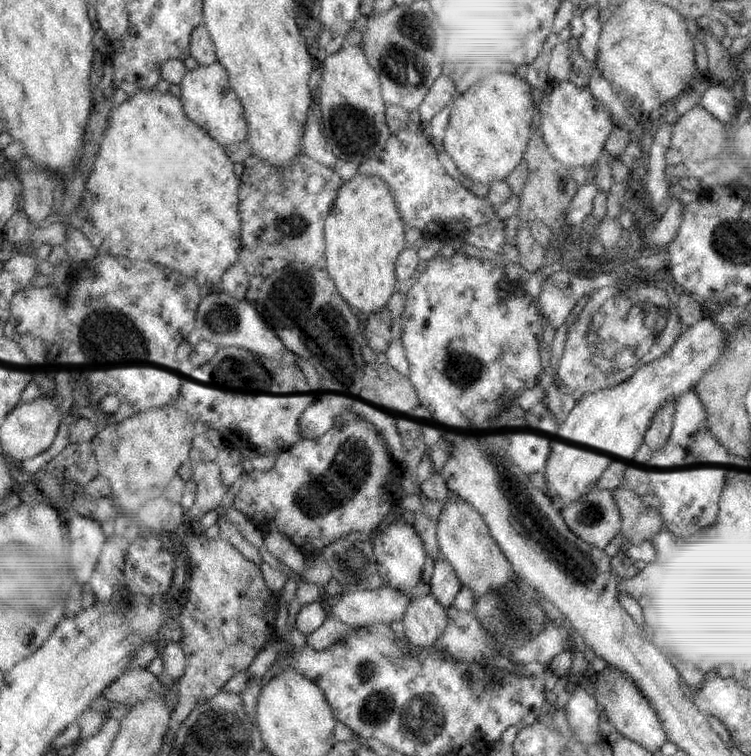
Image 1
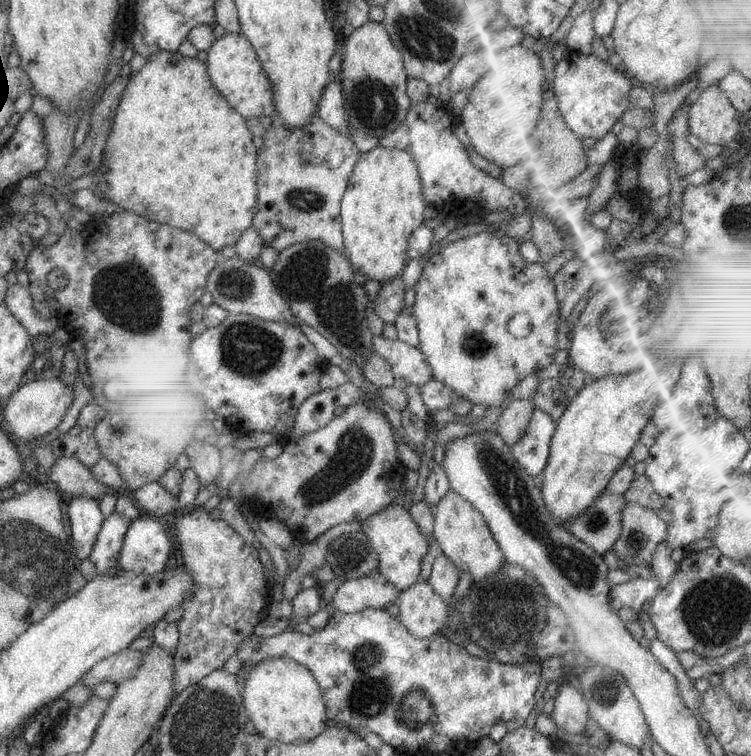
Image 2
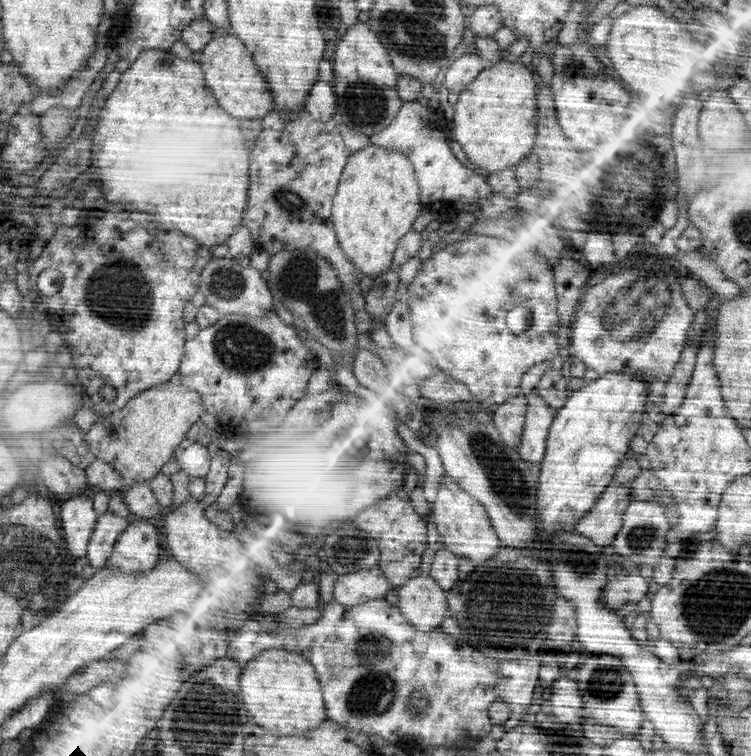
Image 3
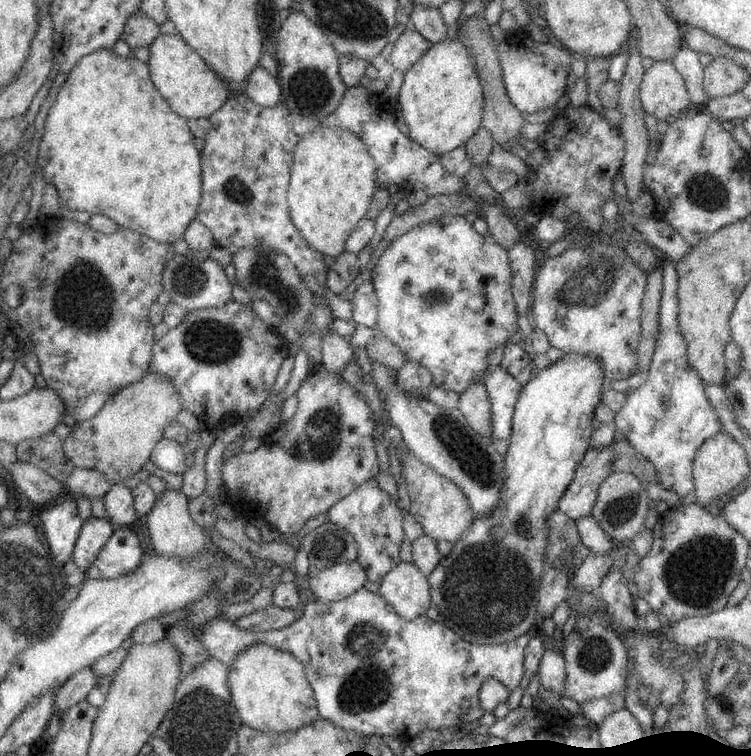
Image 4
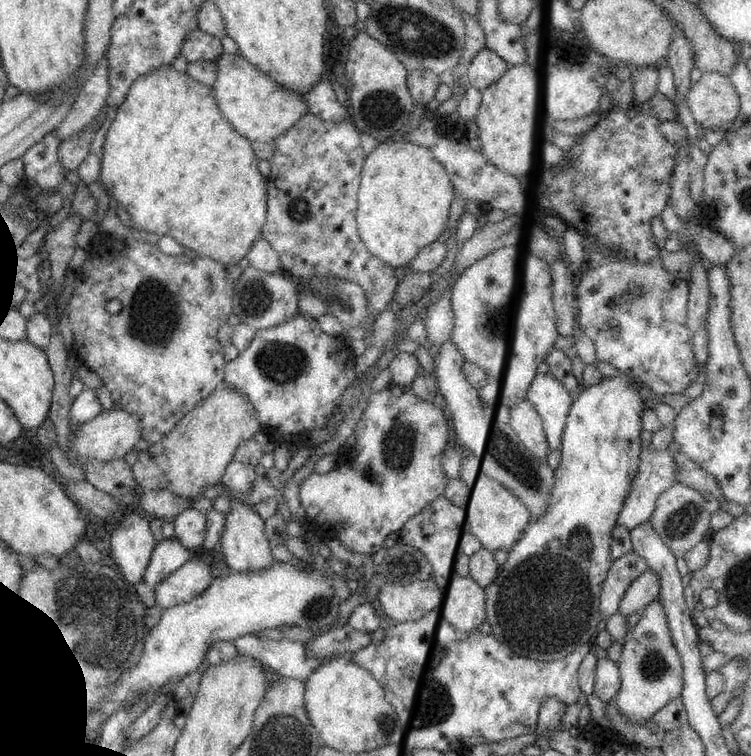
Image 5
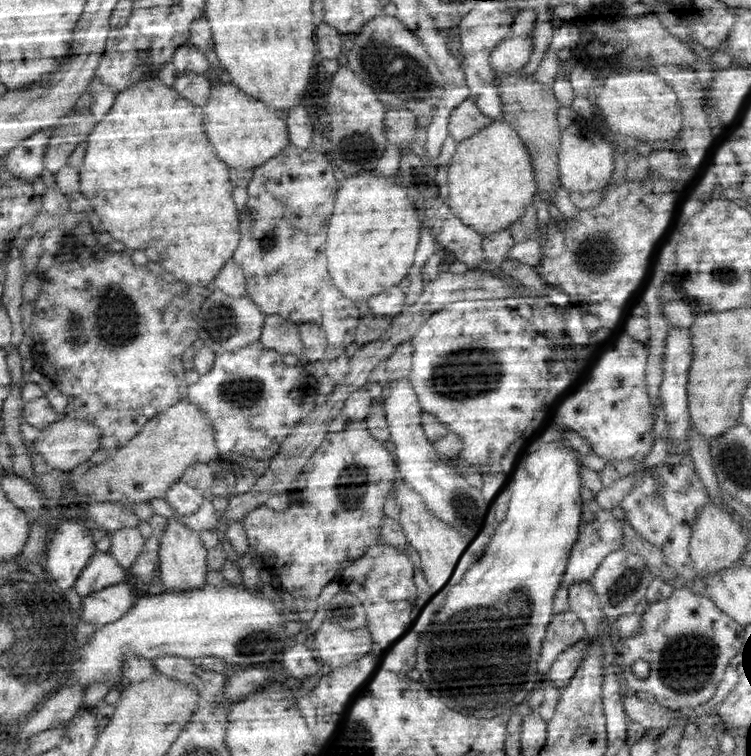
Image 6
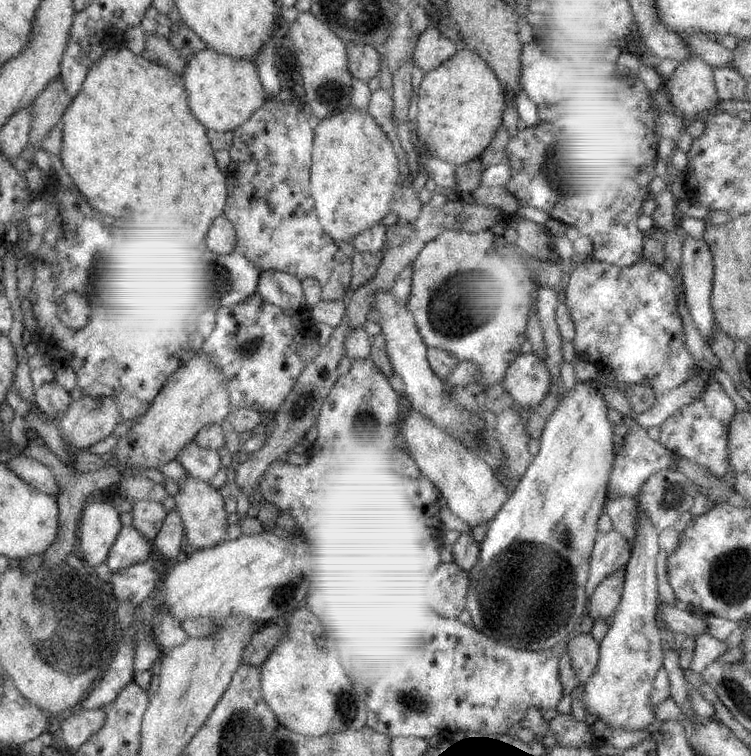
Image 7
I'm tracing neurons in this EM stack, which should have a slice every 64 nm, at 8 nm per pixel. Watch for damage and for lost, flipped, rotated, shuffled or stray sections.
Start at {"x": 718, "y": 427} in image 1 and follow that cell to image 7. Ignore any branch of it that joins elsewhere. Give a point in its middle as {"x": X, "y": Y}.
{"x": 746, "y": 251}

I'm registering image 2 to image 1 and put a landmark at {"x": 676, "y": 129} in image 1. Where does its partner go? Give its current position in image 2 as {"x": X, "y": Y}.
{"x": 689, "y": 110}

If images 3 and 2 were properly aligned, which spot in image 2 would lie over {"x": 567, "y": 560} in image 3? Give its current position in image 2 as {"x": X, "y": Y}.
{"x": 567, "y": 567}

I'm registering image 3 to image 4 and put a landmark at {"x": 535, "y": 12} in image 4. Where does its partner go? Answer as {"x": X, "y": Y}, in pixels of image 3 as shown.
{"x": 595, "y": 45}

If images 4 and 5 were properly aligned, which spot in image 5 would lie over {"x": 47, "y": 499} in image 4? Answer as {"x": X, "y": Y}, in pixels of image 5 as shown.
{"x": 118, "y": 523}

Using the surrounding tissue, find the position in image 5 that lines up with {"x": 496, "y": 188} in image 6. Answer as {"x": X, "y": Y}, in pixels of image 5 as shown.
{"x": 525, "y": 132}

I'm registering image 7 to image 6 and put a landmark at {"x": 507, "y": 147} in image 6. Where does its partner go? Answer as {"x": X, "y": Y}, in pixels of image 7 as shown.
{"x": 472, "y": 71}

